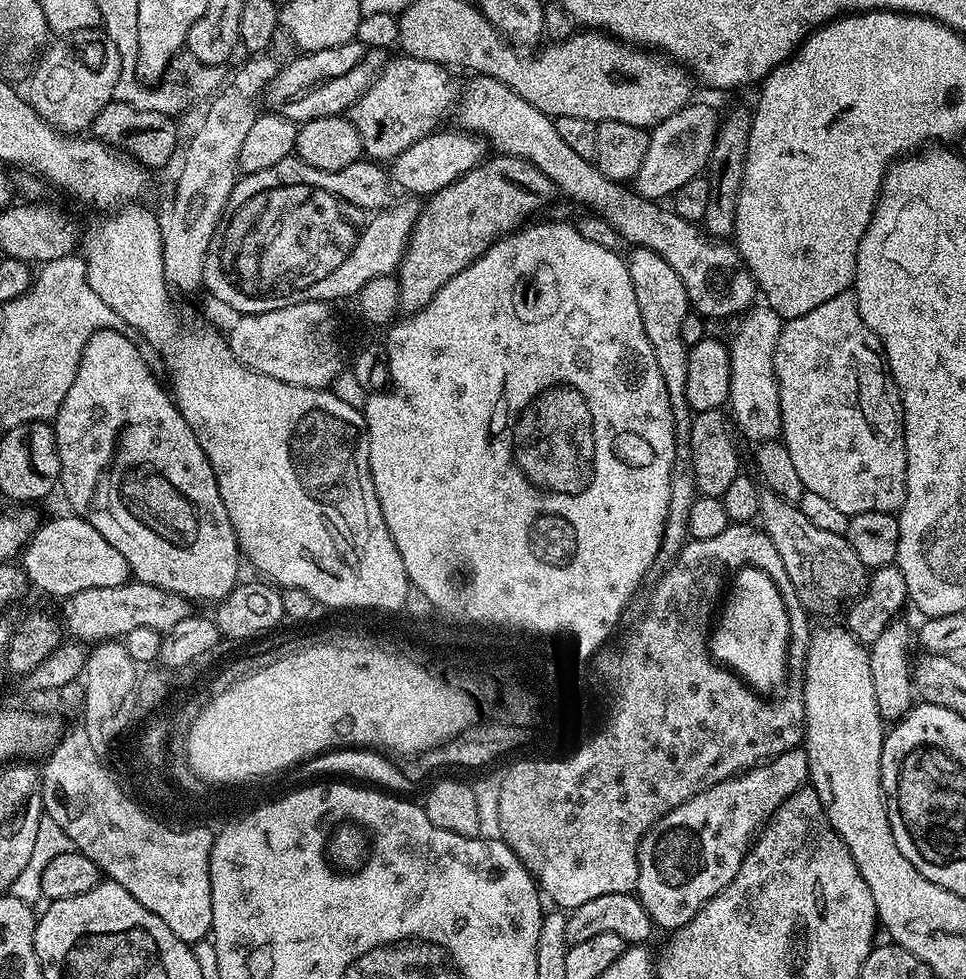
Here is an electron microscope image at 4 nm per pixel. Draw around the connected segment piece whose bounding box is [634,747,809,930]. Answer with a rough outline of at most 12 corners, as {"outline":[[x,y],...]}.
{"outline":[[791,748],[702,789],[640,840],[634,895],[657,929],[735,878],[808,783]]}

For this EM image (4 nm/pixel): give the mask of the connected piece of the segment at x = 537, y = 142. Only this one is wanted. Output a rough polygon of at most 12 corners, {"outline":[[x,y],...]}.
{"outline":[[473,75],[459,127],[674,266],[691,311],[757,303],[731,243],[606,178],[510,86]]}

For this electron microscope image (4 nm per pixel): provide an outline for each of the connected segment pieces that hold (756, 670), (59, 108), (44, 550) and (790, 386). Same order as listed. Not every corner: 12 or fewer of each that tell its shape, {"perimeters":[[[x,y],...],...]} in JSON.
{"perimeters":[[[771,571],[731,577],[708,651],[753,692],[788,678],[790,622]],[[96,28],[39,57],[26,99],[62,132],[117,95],[120,52]],[[75,514],[24,545],[29,585],[48,596],[129,583],[126,558]],[[855,291],[778,334],[805,492],[899,513],[900,392]]]}

